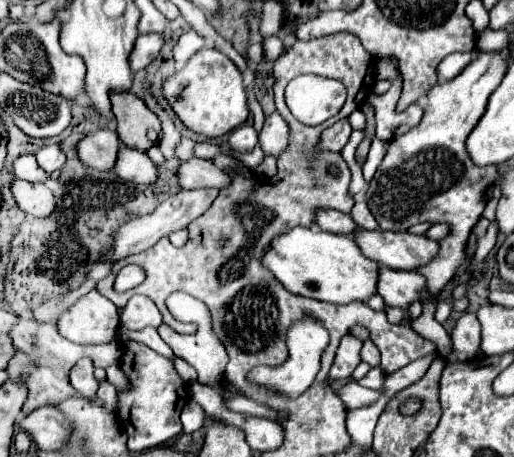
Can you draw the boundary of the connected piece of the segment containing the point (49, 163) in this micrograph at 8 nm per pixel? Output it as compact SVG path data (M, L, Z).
M44 146L44 148L40 148L40 150L36 152L36 160L38 160L38 164L40 164L46 172L54 172L54 170L60 170L60 168L62 168L66 156L64 156L64 152L62 152L60 148L56 148L56 146Z

